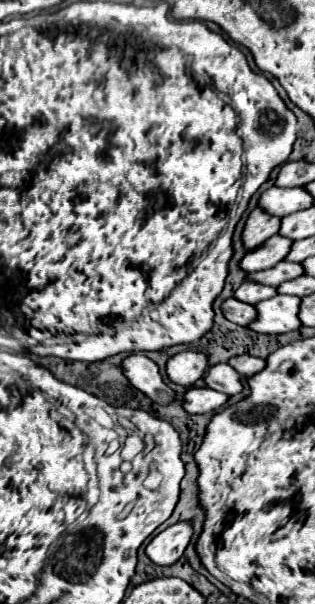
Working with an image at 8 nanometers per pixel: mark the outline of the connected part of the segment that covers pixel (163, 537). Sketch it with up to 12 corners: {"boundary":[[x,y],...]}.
{"boundary":[[190,520],[176,522],[146,546],[154,564],[170,566],[192,540]]}

